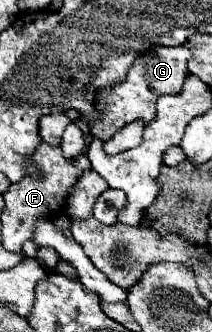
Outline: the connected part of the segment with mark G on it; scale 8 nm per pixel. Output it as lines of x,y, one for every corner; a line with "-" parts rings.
184,45
156,47
140,55
134,61
126,81
122,81
120,85
114,85
112,89
100,89
96,107
104,113
104,117
98,123
94,123
94,127
90,127
90,133
100,137
102,141
108,141
118,129
122,129
126,123
134,119
142,119
144,123
152,121
156,113
156,97
164,93
178,93
182,89
184,77
188,75
188,67
186,67
188,59
190,59
190,49

